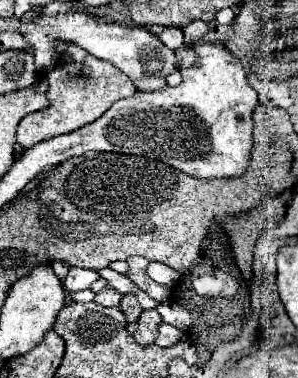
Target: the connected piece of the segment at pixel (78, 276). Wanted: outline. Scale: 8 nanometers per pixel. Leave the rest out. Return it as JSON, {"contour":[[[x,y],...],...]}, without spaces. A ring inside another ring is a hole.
{"contour":[[[71,267],[67,277],[63,279],[63,289],[65,289],[65,295],[71,295],[73,291],[81,291],[81,289],[89,289],[93,281],[97,281],[99,275],[97,271],[91,271],[91,269],[77,269],[77,267]]]}

